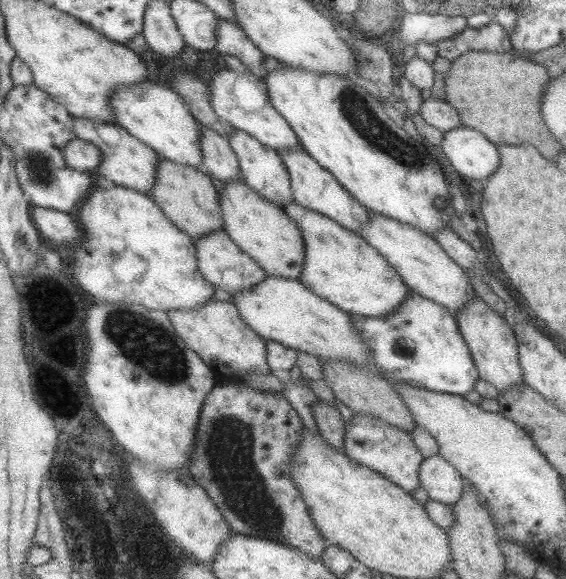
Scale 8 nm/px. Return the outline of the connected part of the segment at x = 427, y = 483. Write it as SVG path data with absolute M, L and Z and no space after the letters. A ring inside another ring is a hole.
M440 454L424 459L418 476L420 486L428 492L429 499L452 506L462 497L465 477Z

